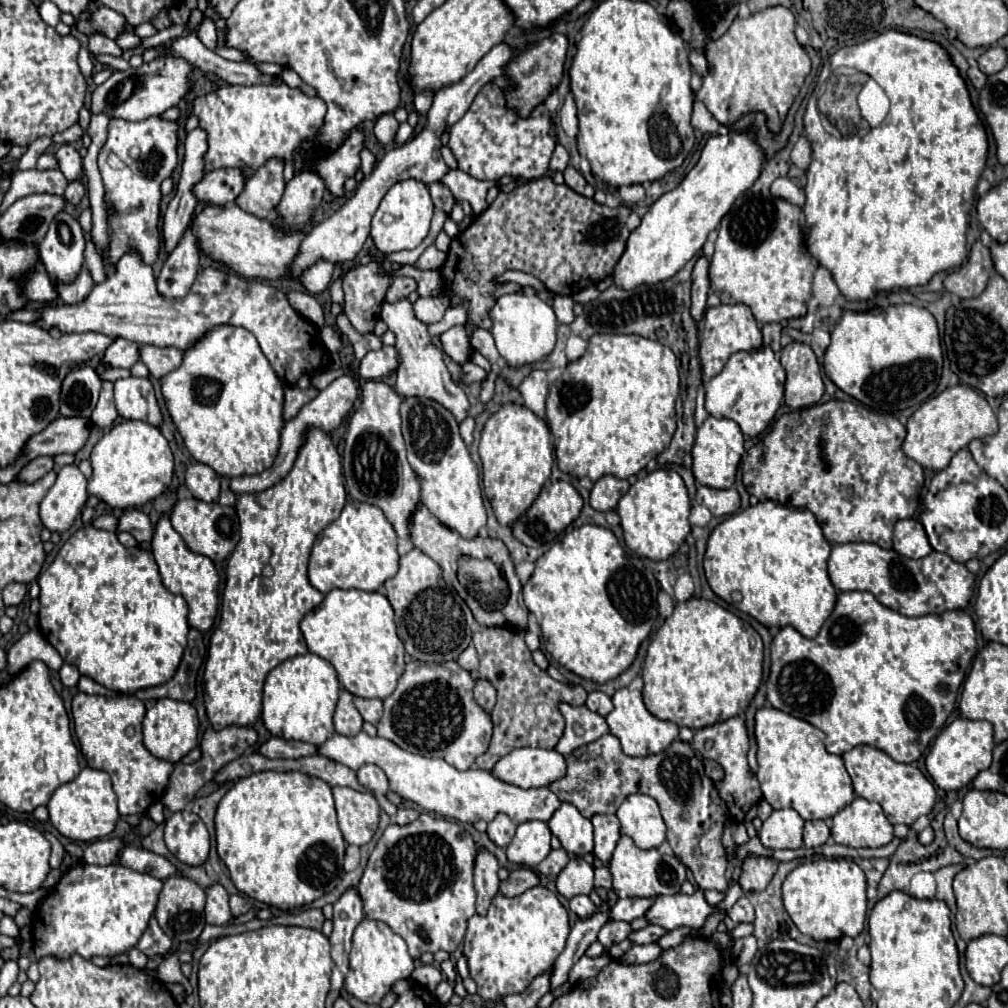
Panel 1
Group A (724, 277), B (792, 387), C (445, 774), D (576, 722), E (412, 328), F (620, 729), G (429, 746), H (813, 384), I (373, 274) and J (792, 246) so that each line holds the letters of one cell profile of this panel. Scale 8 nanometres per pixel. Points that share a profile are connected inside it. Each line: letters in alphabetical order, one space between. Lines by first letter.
A J
B H
C
D
E
F
G
I

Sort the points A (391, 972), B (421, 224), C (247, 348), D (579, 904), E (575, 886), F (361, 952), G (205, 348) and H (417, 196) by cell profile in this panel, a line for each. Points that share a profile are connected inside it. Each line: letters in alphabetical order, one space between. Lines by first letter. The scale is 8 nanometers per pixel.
A F
B H
C G
D
E

